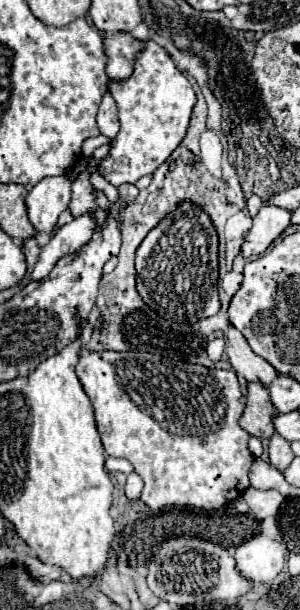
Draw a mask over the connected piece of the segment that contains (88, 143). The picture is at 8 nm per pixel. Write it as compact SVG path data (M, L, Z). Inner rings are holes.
M93 136L93 138L87 138L87 140L83 142L83 146L81 146L83 156L89 156L99 144L109 144L109 140L107 140L105 136Z

